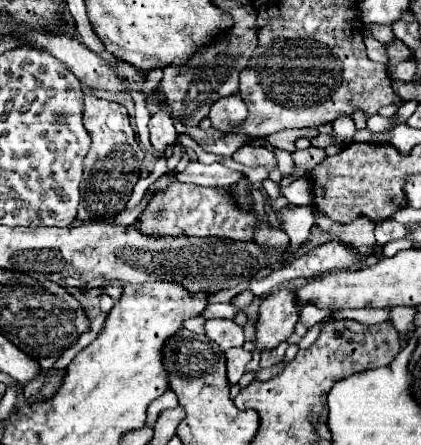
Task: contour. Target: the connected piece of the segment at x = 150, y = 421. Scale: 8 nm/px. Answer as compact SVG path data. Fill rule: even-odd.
M168 389L163 395L158 397L158 399L155 399L149 405L146 418L147 425L150 425L150 427L154 428L154 424L158 418L158 415L166 409L172 409L178 406L178 404L179 403L176 394L171 389Z

